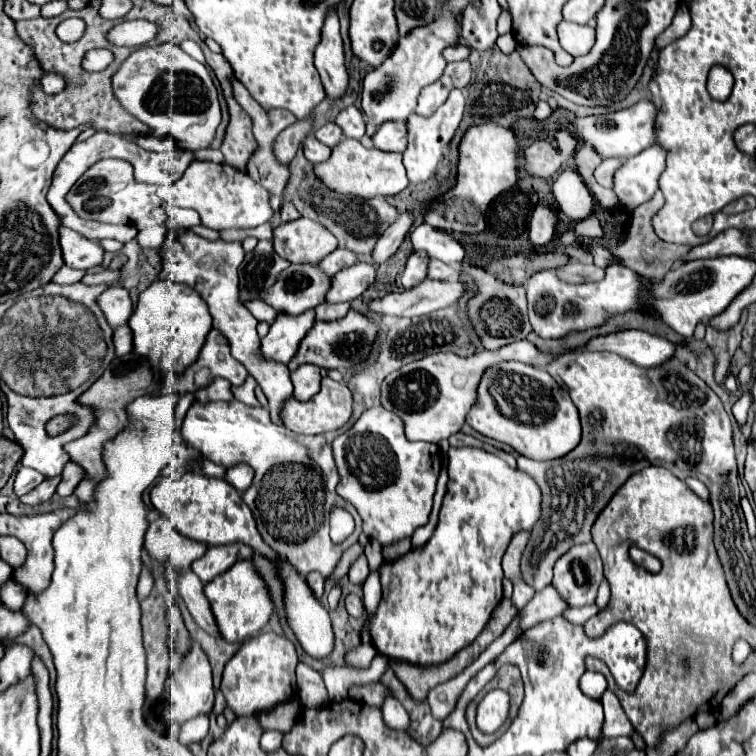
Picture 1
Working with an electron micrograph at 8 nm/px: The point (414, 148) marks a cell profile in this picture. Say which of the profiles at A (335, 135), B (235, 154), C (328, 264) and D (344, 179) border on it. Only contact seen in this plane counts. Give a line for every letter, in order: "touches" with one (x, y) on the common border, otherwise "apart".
A: apart
B: apart
C: apart
D: touches (405, 172)

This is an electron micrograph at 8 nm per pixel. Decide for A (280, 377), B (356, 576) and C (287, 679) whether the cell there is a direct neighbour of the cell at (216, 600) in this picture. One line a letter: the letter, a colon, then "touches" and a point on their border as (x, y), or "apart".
A: apart
B: apart
C: touches (252, 636)

